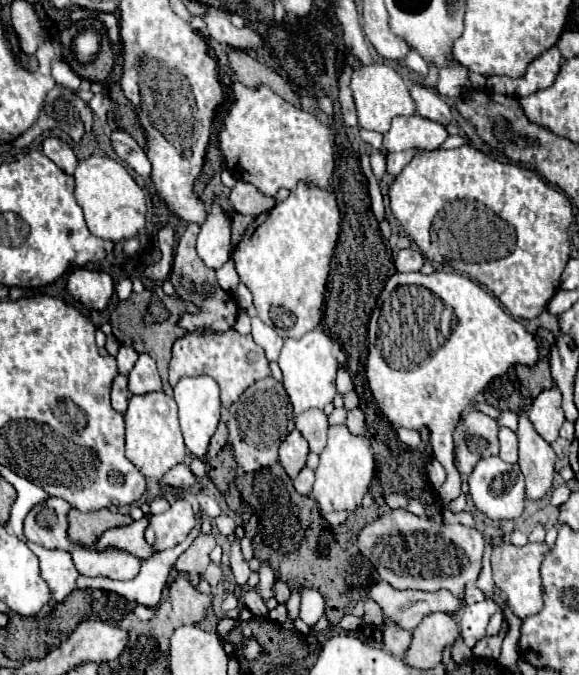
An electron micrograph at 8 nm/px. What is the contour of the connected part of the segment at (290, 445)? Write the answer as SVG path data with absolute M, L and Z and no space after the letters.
M294 429L280 445L280 465L294 479L306 465L306 457L308 457L308 443L304 441L302 433Z

